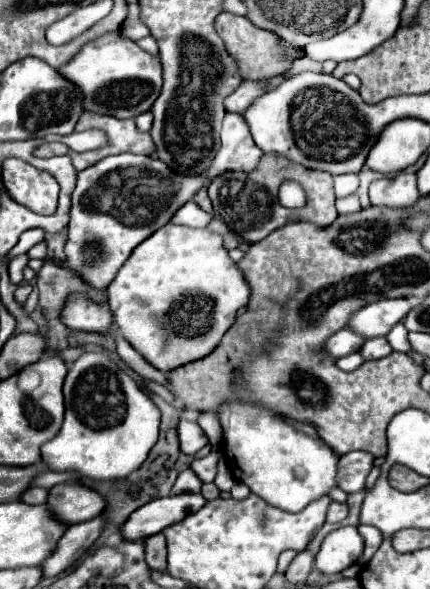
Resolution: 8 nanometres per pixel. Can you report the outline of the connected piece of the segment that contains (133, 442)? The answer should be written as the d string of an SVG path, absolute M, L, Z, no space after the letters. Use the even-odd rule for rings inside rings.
M105 352L81 354L73 368L67 372L63 394L65 394L65 422L59 434L53 440L45 442L41 448L43 462L49 466L49 470L55 472L77 470L91 480L117 480L129 476L143 464L149 450L155 446L159 438L161 412L151 400L151 396L123 368L119 368L119 364L113 358L109 358L109 354Z

